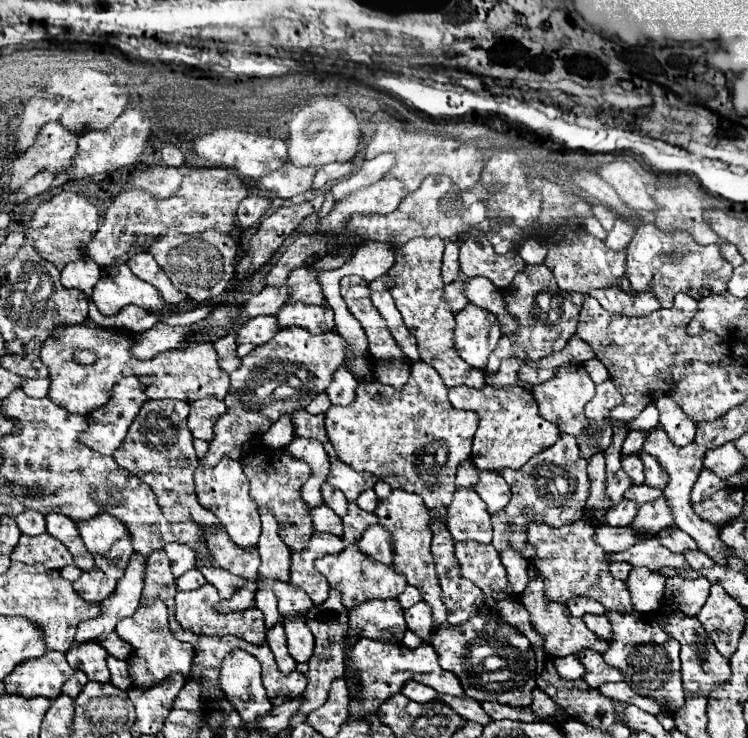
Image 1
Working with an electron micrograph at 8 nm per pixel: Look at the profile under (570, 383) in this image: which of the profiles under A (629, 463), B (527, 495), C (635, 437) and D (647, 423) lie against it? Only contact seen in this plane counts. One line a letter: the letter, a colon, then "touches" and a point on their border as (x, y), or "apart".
A: apart
B: touches (569, 434)
C: apart
D: apart

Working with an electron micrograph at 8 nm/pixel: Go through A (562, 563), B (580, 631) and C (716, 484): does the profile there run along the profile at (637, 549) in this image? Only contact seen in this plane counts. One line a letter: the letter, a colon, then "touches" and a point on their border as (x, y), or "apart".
A: touches (603, 560)
B: apart
C: apart

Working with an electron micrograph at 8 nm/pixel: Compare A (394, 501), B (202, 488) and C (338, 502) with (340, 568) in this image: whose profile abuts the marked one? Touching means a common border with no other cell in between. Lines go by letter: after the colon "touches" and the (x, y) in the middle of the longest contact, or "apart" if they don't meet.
A: touches (400, 573)
B: apart
C: apart

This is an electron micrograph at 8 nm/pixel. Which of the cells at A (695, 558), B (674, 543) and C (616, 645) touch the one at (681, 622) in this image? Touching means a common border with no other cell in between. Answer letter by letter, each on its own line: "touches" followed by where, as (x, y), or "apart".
A: apart
B: apart
C: touches (679, 653)

